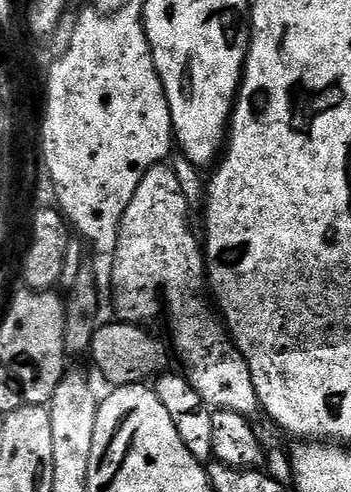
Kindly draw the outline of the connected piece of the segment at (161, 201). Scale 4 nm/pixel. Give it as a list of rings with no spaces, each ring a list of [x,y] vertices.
[[[172,166],[153,167],[139,181],[139,189],[135,189],[135,197],[131,197],[127,213],[123,213],[119,241],[111,256],[114,316],[123,323],[145,325],[160,313],[161,307],[166,307],[173,334],[172,354],[174,351],[181,358],[180,370],[195,393],[211,409],[252,416],[259,404],[251,369],[247,369],[243,353],[233,344],[214,308],[204,307],[197,300],[197,294],[206,290],[207,276],[203,247],[189,228],[189,214],[189,202],[183,197]]]

